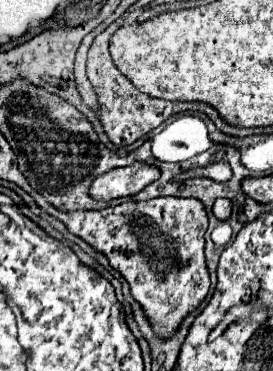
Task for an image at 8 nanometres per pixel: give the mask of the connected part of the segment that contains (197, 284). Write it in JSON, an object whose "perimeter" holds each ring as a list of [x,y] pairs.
{"perimeter":[[[32,190],[30,196],[46,214],[58,218],[70,234],[82,238],[108,258],[110,266],[130,284],[132,298],[142,306],[152,332],[162,340],[172,338],[182,320],[206,298],[210,288],[204,262],[204,232],[208,228],[208,216],[196,198],[164,196],[146,202],[130,200],[104,210],[60,212],[36,190]]]}

